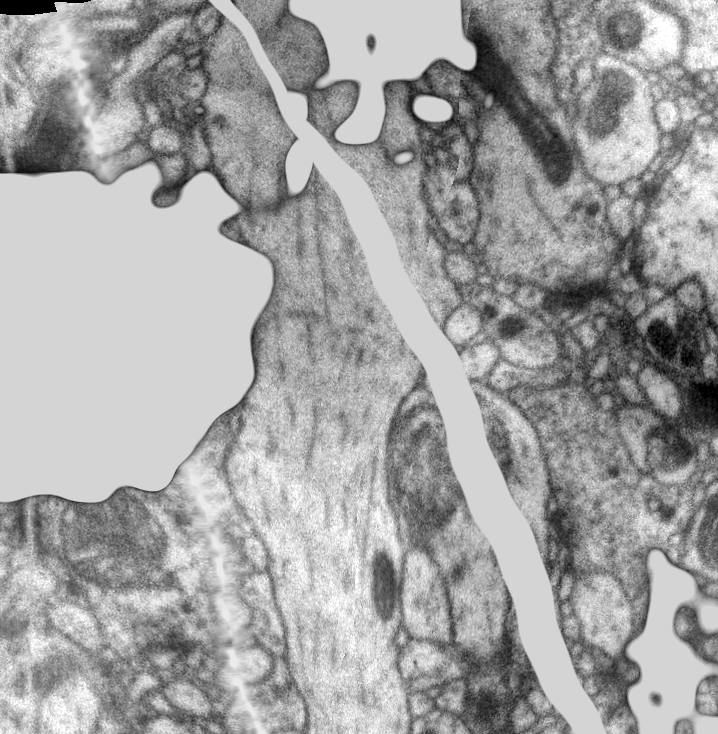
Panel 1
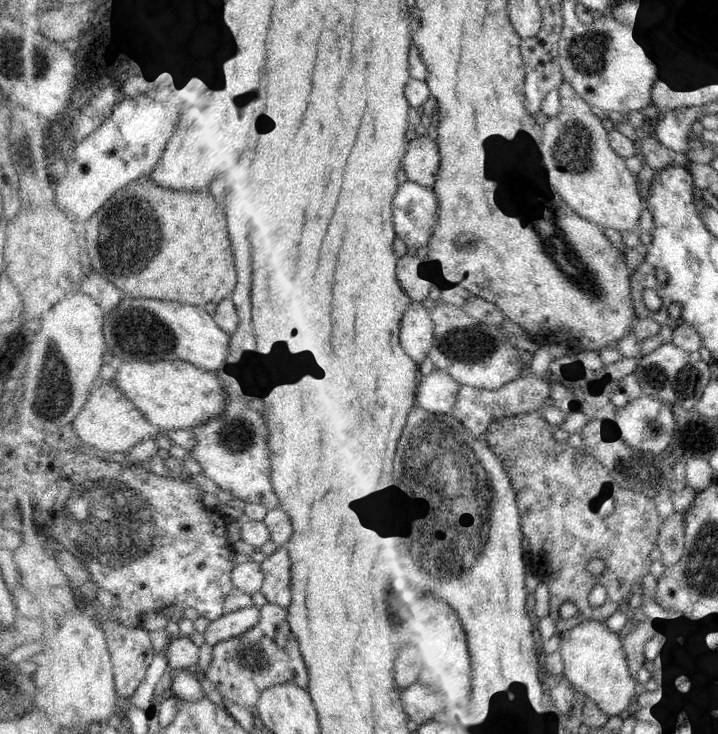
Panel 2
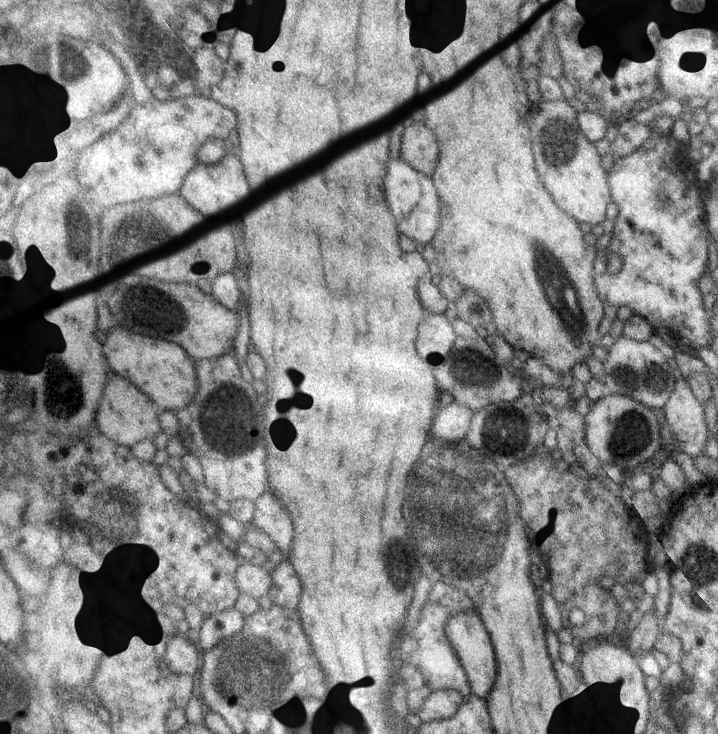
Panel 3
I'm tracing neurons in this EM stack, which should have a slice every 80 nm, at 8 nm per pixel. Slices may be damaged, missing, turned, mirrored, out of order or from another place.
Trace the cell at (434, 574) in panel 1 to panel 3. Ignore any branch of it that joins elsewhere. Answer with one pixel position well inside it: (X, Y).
(467, 633)

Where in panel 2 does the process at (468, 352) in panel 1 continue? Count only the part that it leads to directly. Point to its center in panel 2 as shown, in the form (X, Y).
(438, 391)

